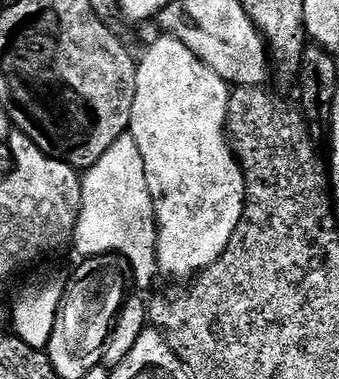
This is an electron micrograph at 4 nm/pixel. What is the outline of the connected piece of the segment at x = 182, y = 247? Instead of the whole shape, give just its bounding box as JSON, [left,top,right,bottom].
[128,34,246,281]

